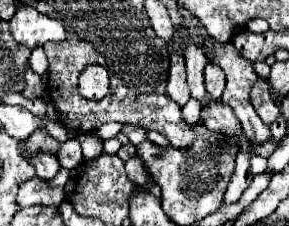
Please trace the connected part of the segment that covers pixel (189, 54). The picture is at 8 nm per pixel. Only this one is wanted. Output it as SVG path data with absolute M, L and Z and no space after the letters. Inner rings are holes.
M192 40L186 42L184 48L184 58L186 58L186 72L188 72L188 86L192 92L192 98L204 102L206 98L206 88L204 88L204 66L208 62L204 50L196 46Z

